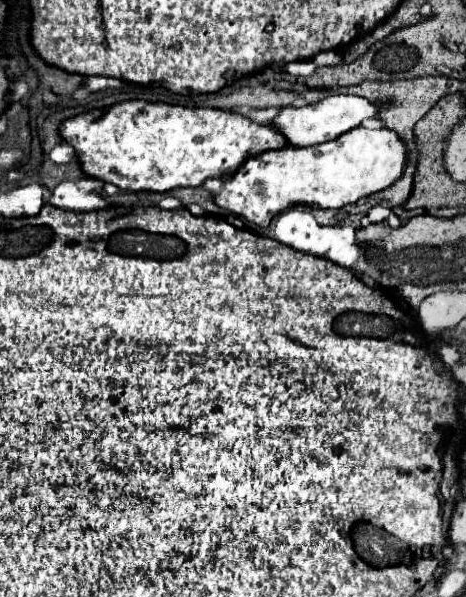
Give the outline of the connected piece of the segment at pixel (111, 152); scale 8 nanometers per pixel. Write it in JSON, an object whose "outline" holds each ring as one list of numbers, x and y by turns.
{"outline":[[127,100,103,110,91,110,67,118,61,122,57,132,65,144,73,146,85,176,103,180,129,192,169,192,179,186,201,186,207,178,221,178,235,172,247,158,287,146,287,140,281,136,281,132,273,130,273,126,255,124,241,114,217,108,171,106,163,102,149,104,143,100]]}

